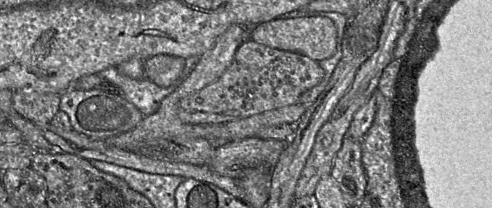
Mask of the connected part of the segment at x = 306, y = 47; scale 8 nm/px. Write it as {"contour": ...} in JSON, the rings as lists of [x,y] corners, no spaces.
{"contour":[[[325,16],[276,18],[251,28],[250,39],[273,49],[305,55],[317,62],[334,55],[337,47],[337,30],[333,20]]]}

